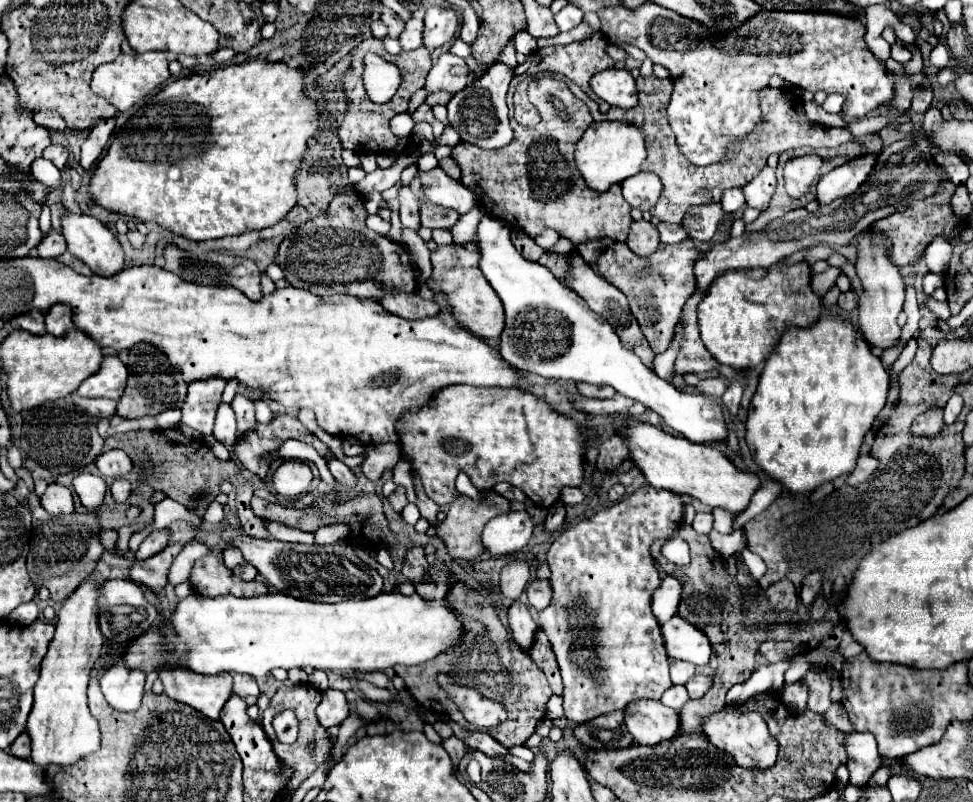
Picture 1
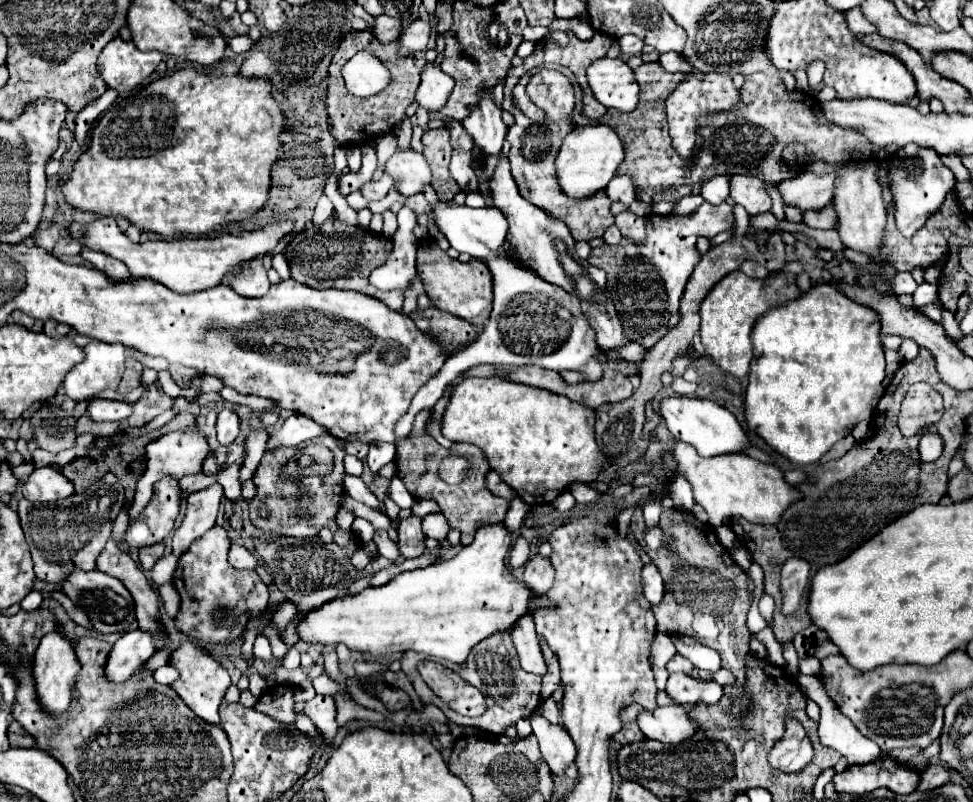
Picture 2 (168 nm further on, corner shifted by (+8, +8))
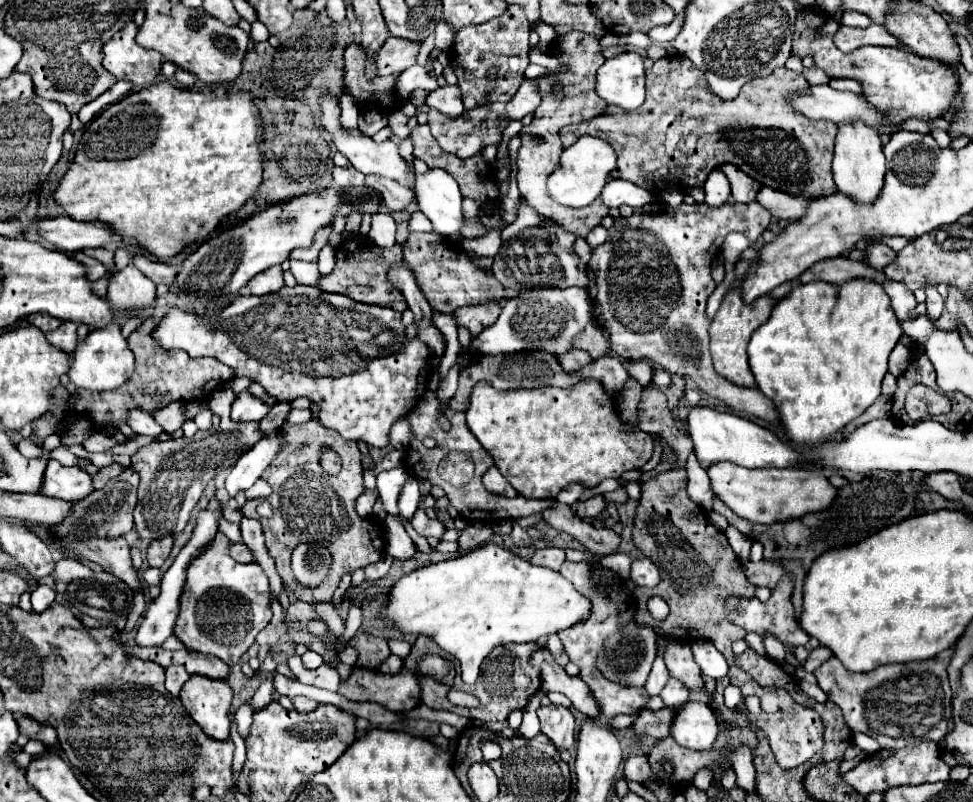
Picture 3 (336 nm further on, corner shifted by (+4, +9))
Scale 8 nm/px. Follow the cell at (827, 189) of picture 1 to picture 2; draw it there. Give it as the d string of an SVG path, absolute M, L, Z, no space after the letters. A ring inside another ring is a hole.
M801 174L793 180L785 180L781 184L777 184L783 202L797 206L801 210L819 210L825 204L829 204L835 196L835 180L837 174Z

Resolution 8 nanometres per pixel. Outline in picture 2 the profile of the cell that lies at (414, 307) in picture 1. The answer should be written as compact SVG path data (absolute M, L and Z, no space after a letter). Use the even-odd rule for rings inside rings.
M435 306L429 308L417 308L409 314L409 318L417 324L419 330L441 338L443 346L451 352L457 344L463 344L467 340L473 340L479 334L479 328L473 324L467 324L465 320L459 320L457 316L451 316L449 312L443 312Z

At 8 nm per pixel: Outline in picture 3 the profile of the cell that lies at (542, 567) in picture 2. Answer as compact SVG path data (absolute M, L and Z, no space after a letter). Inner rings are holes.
M545 547L545 549L537 549L535 555L529 559L533 565L541 565L541 567L551 567L553 571L561 567L561 563L565 561L565 551L557 549L557 547Z

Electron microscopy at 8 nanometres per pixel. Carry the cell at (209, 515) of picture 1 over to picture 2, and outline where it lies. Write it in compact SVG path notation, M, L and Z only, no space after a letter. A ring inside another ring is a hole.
M219 524L213 526L201 538L197 538L179 558L173 576L173 584L181 596L181 610L175 618L175 624L179 632L201 638L205 642L237 640L241 636L239 628L243 628L243 616L247 616L247 608L267 608L269 600L267 586L255 570L235 570L229 566L227 542L229 540L225 528Z

